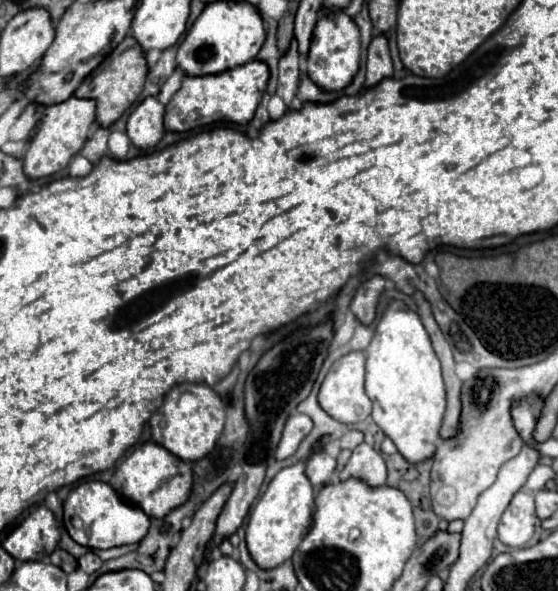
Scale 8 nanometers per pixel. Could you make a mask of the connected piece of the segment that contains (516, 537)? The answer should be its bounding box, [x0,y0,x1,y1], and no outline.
[499,490,537,548]

